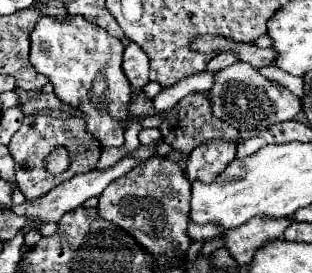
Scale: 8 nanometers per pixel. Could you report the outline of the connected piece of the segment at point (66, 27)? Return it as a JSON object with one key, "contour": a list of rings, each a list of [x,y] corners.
{"contour":[[[40,16],[32,34],[30,34],[30,64],[36,72],[50,78],[54,92],[60,100],[80,108],[88,130],[104,146],[122,146],[124,128],[116,120],[128,116],[128,100],[132,86],[122,72],[122,54],[124,44],[88,22],[84,16]]]}

